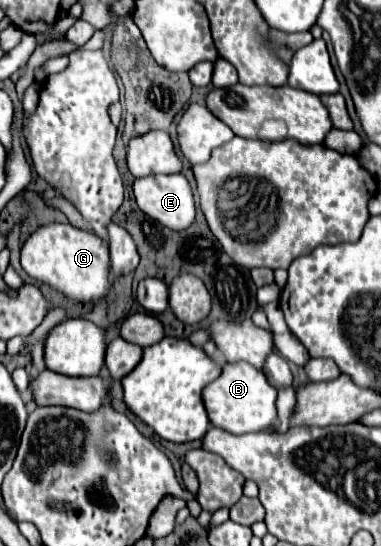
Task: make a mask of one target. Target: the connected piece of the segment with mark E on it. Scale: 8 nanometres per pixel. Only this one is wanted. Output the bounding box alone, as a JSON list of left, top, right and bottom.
[134,174,196,230]

